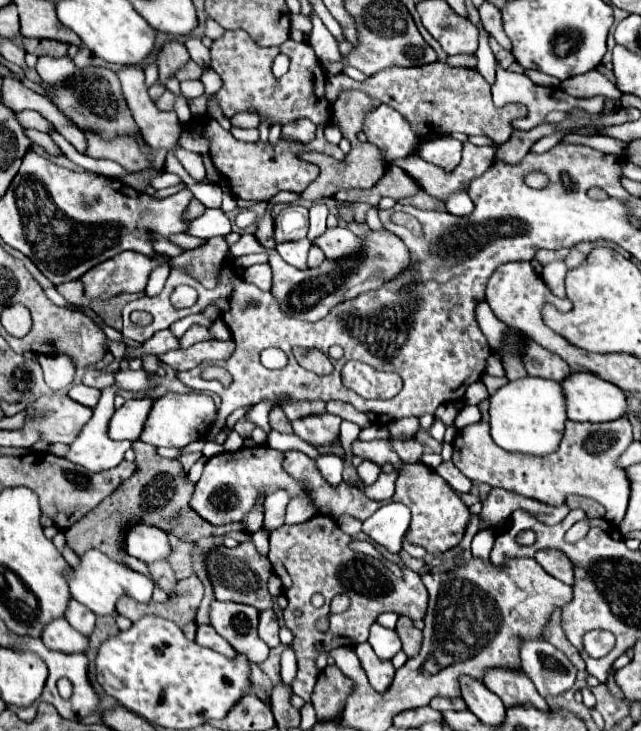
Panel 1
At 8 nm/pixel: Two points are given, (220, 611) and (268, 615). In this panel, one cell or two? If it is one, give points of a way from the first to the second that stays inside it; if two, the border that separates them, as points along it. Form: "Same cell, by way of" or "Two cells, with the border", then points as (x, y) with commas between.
Two cells, with the border (260, 611), (258, 633), (259, 636), (263, 639), (263, 642), (265, 642), (265, 644), (267, 644), (267, 646), (269, 646), (270, 649)

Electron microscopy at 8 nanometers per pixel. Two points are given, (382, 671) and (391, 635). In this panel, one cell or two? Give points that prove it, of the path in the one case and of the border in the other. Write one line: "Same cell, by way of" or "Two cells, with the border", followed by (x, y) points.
Two cells, with the border (368, 641), (369, 644), (371, 644), (371, 646), (373, 647), (375, 654), (377, 654), (377, 656), (382, 661), (391, 661)

